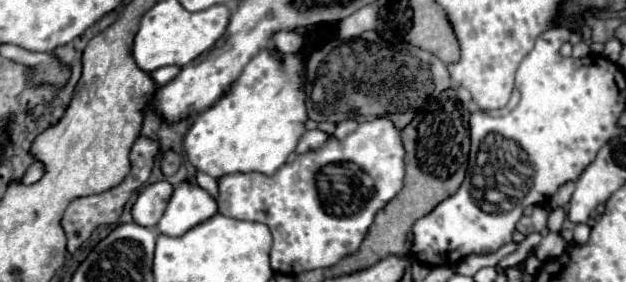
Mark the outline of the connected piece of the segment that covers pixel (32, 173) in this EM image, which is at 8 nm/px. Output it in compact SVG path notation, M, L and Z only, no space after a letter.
M35 160L35 162L27 168L27 172L21 176L21 182L23 182L23 184L35 184L43 174L45 174L45 166L43 166L43 162Z

